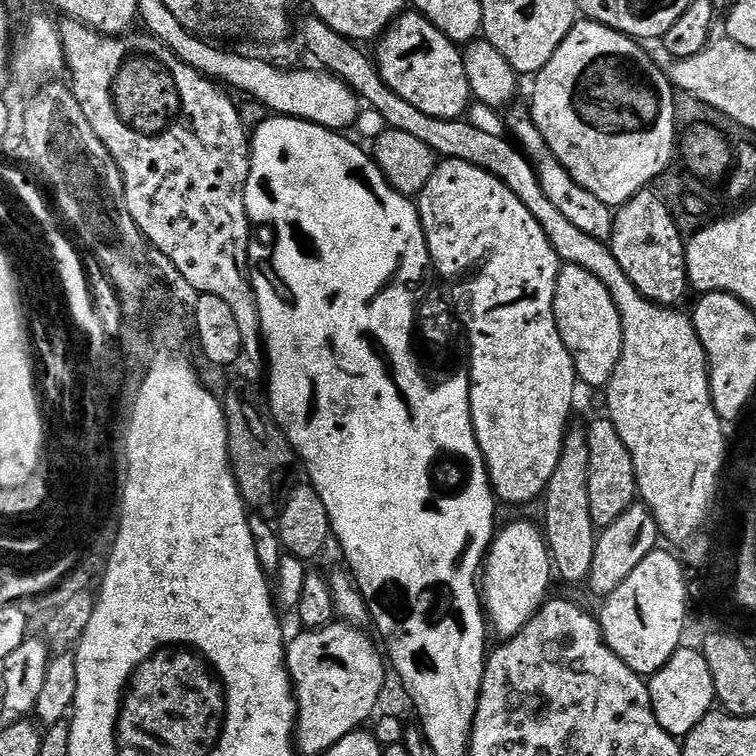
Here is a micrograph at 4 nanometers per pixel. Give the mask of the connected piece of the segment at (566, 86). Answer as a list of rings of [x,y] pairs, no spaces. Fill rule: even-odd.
[[[580,18],[577,19],[576,25],[570,30],[570,34],[566,34],[562,46],[558,46],[558,50],[554,50],[554,58],[550,58],[550,62],[546,62],[543,70],[535,73],[534,76],[536,85],[532,88],[530,111],[532,120],[538,126],[542,138],[546,138],[550,150],[562,162],[564,169],[572,175],[574,182],[578,182],[586,190],[590,190],[590,194],[594,194],[594,198],[598,198],[598,202],[607,204],[613,210],[619,208],[621,204],[630,202],[630,198],[634,198],[638,193],[645,191],[658,177],[665,175],[669,171],[667,169],[668,163],[671,162],[672,156],[674,160],[674,153],[678,148],[677,93],[673,89],[667,71],[663,67],[659,68],[640,48],[643,47],[632,37],[624,36],[622,33],[600,24],[597,20]]]

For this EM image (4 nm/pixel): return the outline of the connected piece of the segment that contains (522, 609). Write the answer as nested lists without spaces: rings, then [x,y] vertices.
[[[520,519],[501,529],[493,539],[487,556],[485,557],[484,571],[482,574],[482,592],[488,618],[492,627],[502,638],[516,636],[524,628],[530,618],[549,597],[550,580],[554,578],[554,569],[551,562],[551,553],[548,551],[547,539],[541,527]]]

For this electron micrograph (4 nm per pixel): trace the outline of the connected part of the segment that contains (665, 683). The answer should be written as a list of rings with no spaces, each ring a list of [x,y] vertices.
[[[699,647],[677,648],[676,653],[650,677],[647,686],[658,722],[677,738],[690,735],[694,726],[698,726],[717,703],[714,678],[710,678],[710,666],[706,666],[706,658]]]

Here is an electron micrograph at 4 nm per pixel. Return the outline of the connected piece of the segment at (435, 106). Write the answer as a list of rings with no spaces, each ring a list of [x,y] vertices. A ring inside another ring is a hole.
[[[408,10],[397,16],[388,25],[387,32],[379,37],[376,46],[376,52],[374,51],[376,68],[382,74],[386,86],[390,86],[390,90],[394,90],[400,98],[406,98],[410,106],[422,110],[422,114],[430,114],[430,118],[458,120],[465,115],[464,111],[472,100],[472,90],[468,85],[461,49],[453,40],[446,38],[446,34],[442,34],[442,30],[438,30],[438,26],[430,23],[421,12]]]

